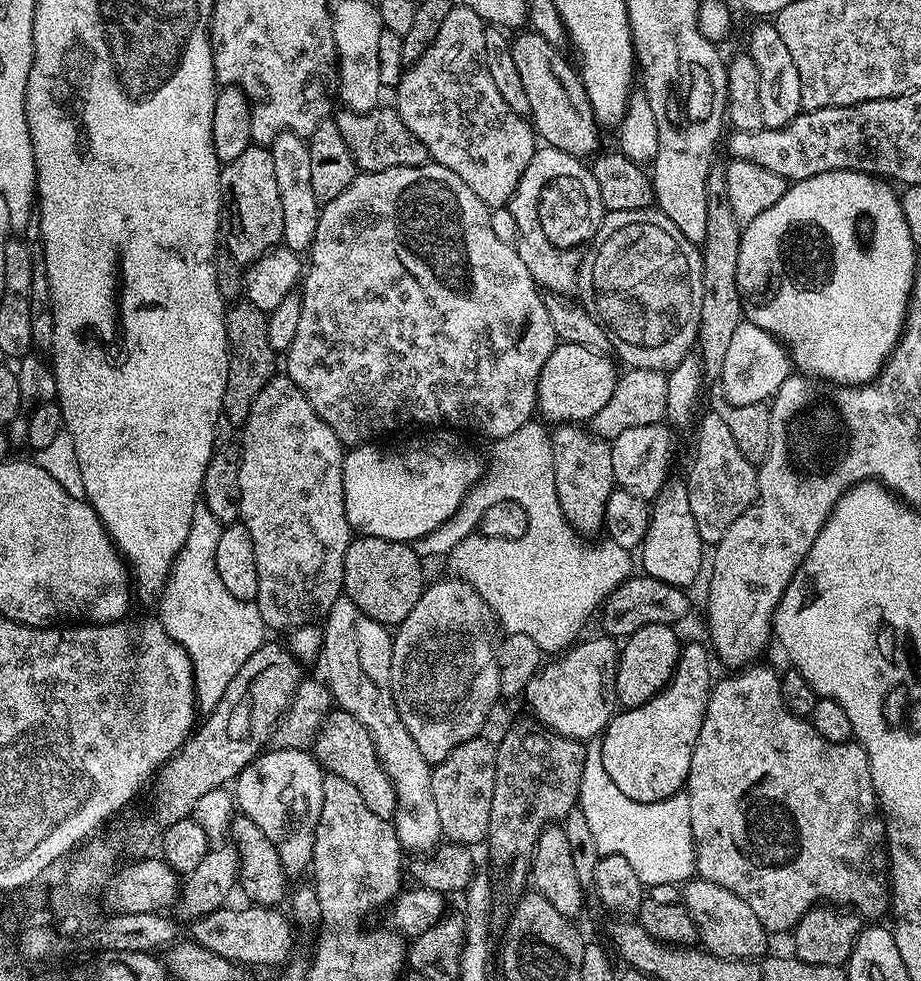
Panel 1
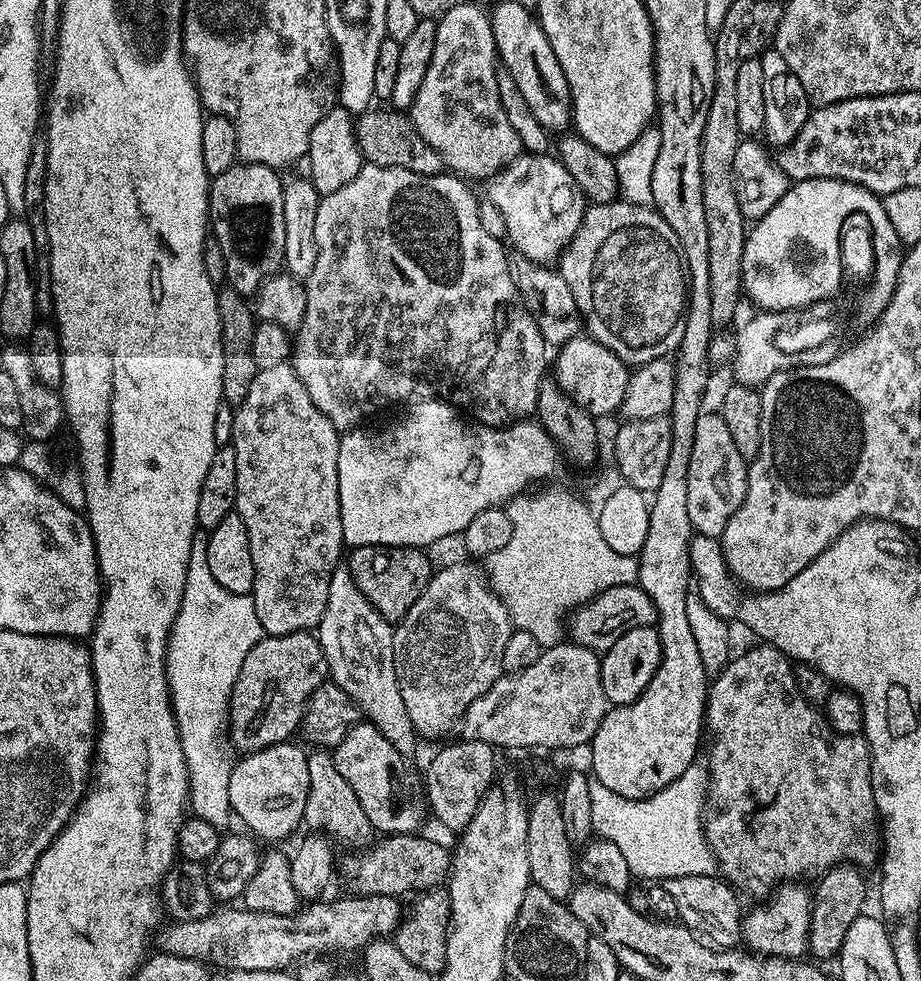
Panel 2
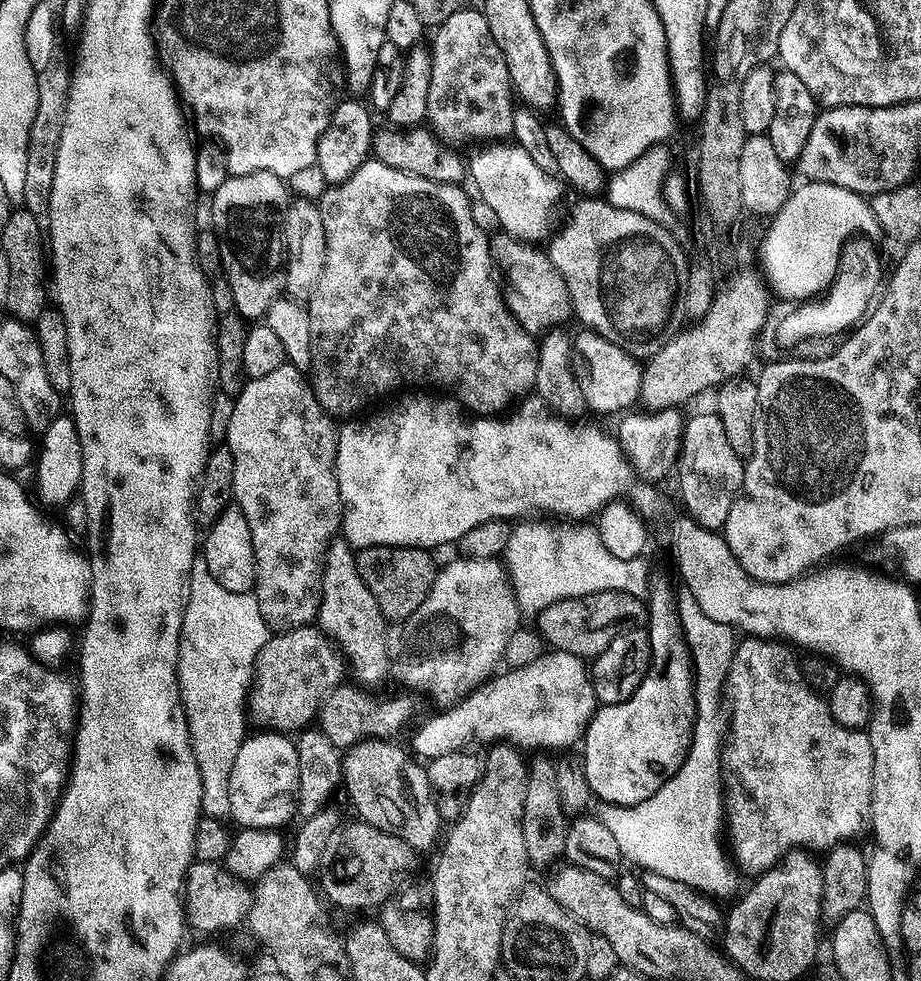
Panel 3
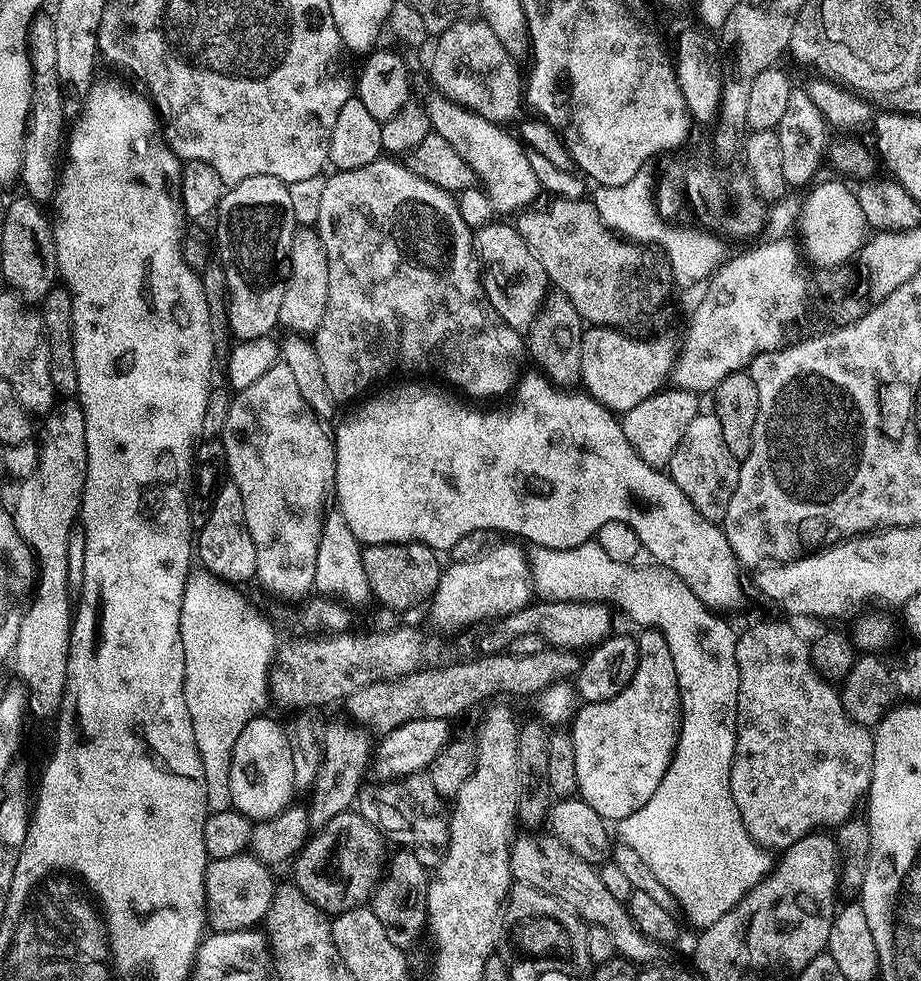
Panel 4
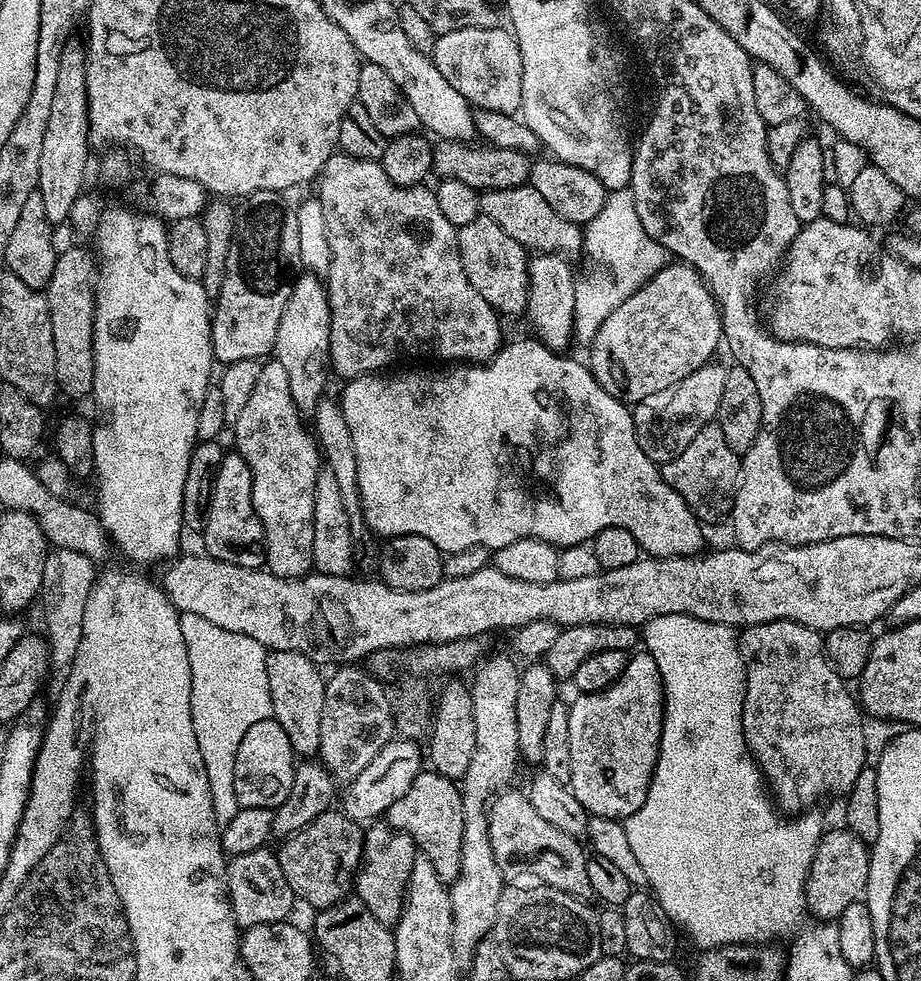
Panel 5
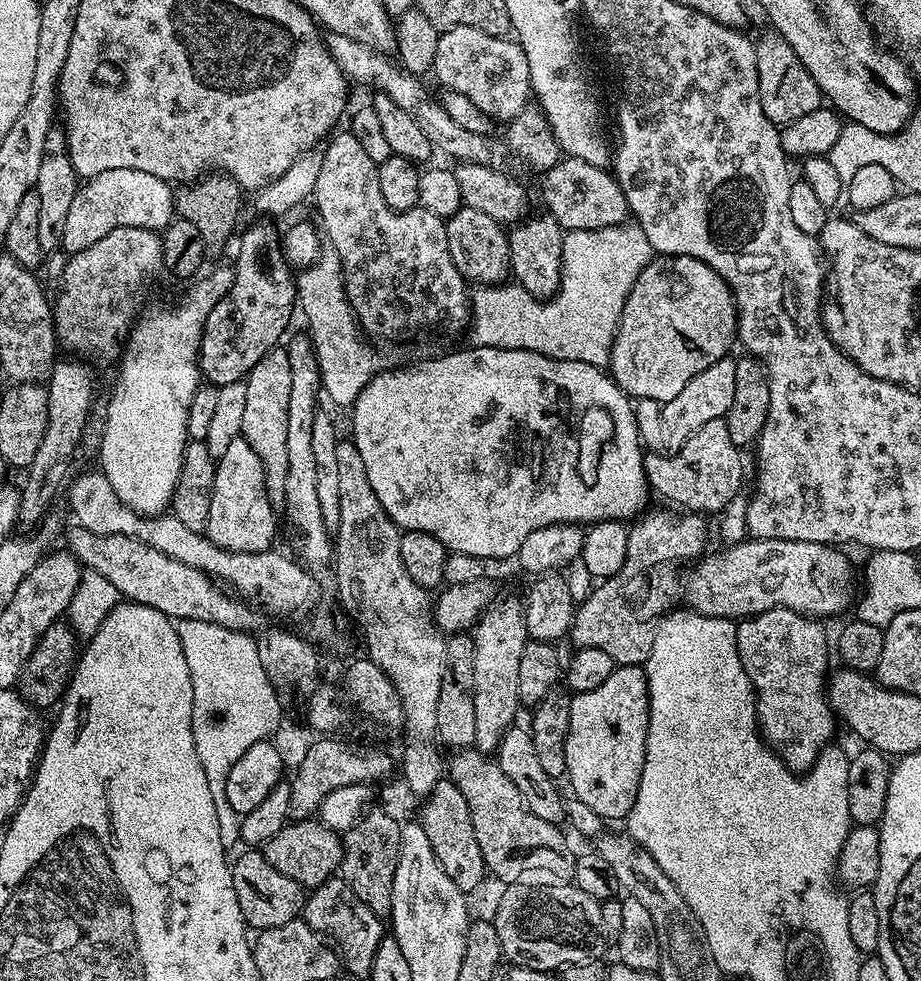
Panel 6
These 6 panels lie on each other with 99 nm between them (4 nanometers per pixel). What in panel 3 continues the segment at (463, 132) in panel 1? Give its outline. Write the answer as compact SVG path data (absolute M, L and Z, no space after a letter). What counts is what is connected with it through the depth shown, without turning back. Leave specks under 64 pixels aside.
M469 6L458 10L458 14L450 14L450 18L435 29L436 37L430 43L432 73L427 119L430 124L432 120L431 127L437 133L449 132L452 136L460 136L465 132L468 136L480 136L486 138L482 140L494 142L499 138L511 137L514 89L506 58L502 58L502 50L498 50L498 42L494 42L490 26L486 26L484 13L477 9L475 12L474 8Z

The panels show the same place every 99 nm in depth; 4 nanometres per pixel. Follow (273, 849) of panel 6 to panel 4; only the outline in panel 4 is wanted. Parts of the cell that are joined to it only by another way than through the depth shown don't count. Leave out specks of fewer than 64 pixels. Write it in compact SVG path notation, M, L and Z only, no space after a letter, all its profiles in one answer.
M349 810L338 814L338 818L330 818L326 826L315 829L304 844L304 849L291 861L291 879L294 881L294 887L325 914L339 914L351 908L367 905L386 867L384 847L386 841L380 835L380 831L359 811Z

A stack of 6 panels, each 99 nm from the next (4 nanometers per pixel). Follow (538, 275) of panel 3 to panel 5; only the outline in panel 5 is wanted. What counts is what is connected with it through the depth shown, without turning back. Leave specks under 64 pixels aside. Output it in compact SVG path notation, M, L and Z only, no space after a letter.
M480 215L474 222L466 222L456 234L456 250L460 254L462 270L466 270L466 278L470 278L470 286L490 302L497 313L523 313L528 306L528 261L529 253L498 222L489 216Z

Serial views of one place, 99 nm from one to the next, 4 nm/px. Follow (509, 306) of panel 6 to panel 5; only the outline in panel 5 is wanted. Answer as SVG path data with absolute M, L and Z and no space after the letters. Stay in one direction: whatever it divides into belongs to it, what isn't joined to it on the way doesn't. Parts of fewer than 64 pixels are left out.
M619 188L616 192L609 192L602 210L589 224L583 225L584 247L583 255L588 255L592 259L592 269L585 276L581 275L576 281L574 290L574 336L577 341L581 340L584 346L591 345L594 334L598 334L598 326L630 298L654 274L658 274L670 263L670 254L646 230L642 230L642 222L638 219L638 210L634 210L634 198L628 188Z

